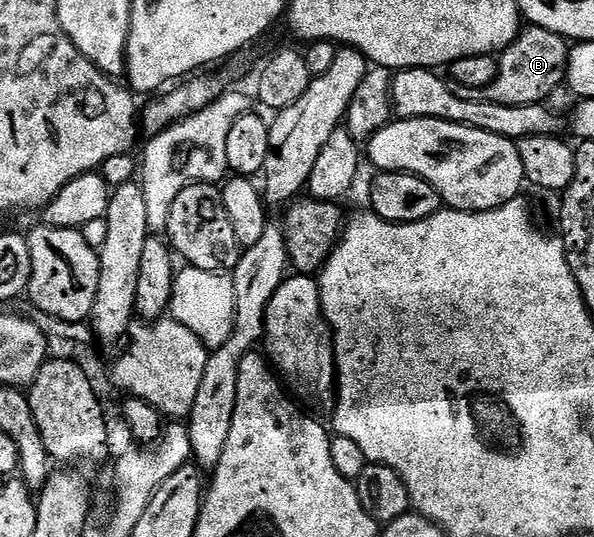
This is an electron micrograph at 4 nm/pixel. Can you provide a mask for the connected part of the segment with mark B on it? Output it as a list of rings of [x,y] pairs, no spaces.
[[[529,25],[527,28],[521,29],[520,35],[502,52],[502,69],[489,86],[481,90],[456,86],[456,95],[462,100],[486,100],[490,104],[510,104],[511,106],[529,106],[535,102],[543,103],[548,100],[544,98],[550,97],[559,86],[563,87],[565,85],[568,76],[569,53],[569,39],[564,38],[561,34],[550,32],[541,26]]]

